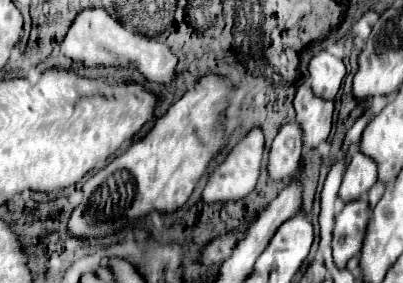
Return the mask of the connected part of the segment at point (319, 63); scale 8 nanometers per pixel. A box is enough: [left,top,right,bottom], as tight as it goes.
[310,52,346,100]

